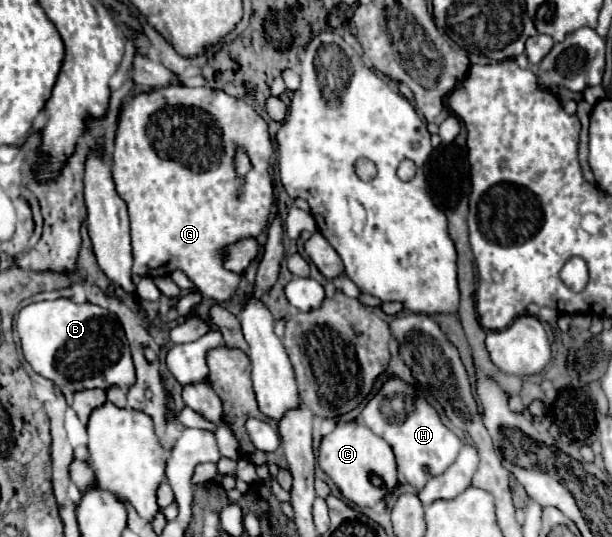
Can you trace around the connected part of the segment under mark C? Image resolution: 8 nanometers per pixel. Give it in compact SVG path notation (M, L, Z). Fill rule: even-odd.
M357 421L337 423L335 431L323 437L319 447L319 467L339 487L341 495L357 507L373 507L377 501L381 501L387 493L391 493L397 487L397 467L393 449L385 439L381 439L369 427ZM373 475L381 477L385 487L375 487L371 483Z

